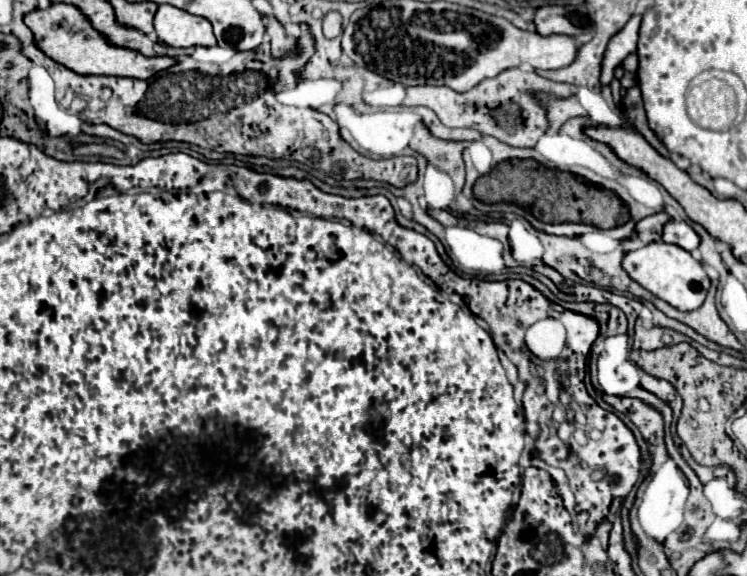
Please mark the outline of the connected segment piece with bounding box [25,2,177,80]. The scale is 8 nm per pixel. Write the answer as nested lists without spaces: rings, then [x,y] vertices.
[[[57,2],[45,10],[33,10],[25,16],[25,24],[33,30],[37,46],[55,62],[67,66],[77,74],[105,74],[105,76],[127,76],[137,80],[149,80],[161,70],[177,64],[177,58],[171,56],[141,56],[141,52],[133,52],[131,48],[117,48],[109,44],[101,32],[89,24],[89,18],[73,4]]]

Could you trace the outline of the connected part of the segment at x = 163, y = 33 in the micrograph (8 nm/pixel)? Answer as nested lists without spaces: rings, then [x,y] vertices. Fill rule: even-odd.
[[[171,4],[159,6],[155,14],[155,32],[157,38],[169,46],[213,46],[217,42],[209,20],[173,8]]]

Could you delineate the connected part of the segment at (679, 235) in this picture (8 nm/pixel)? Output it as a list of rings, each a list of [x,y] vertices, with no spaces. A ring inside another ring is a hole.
[[[675,220],[667,222],[667,226],[663,230],[663,240],[669,244],[675,244],[675,246],[681,246],[687,252],[697,250],[701,244],[699,234],[687,222],[675,222]]]

